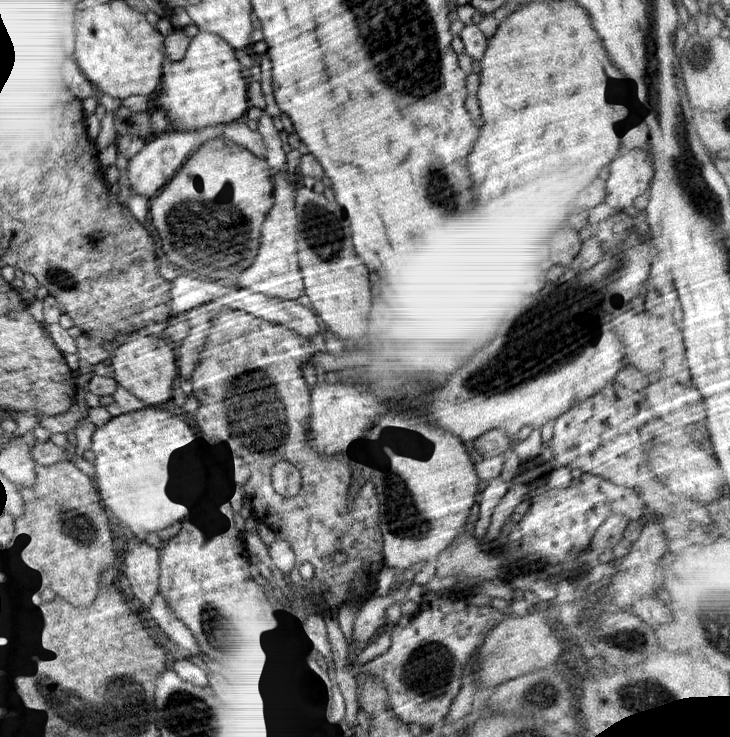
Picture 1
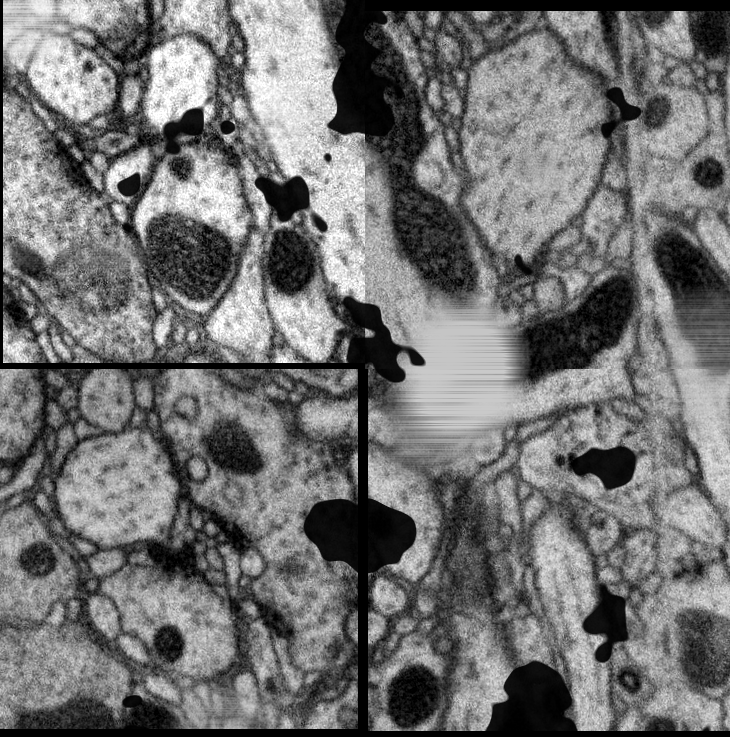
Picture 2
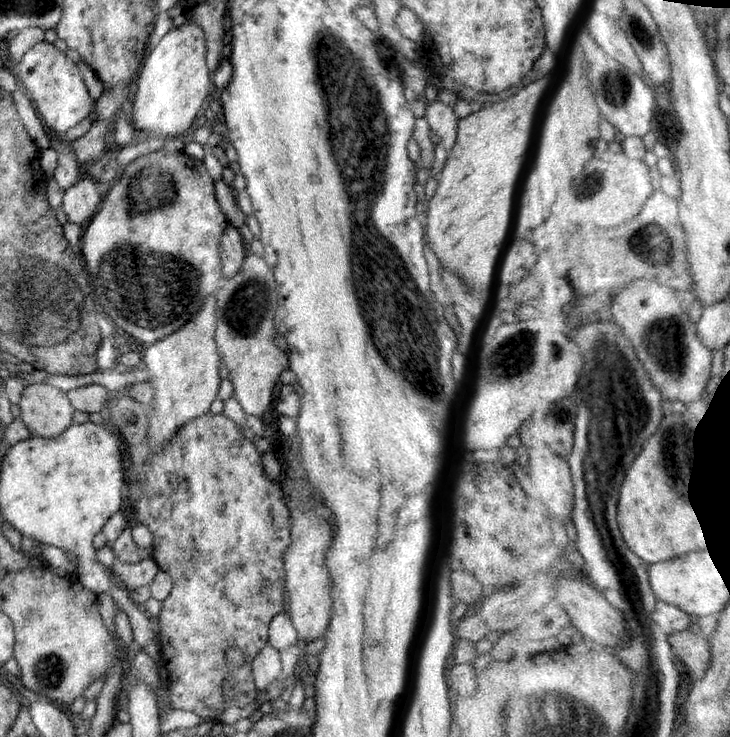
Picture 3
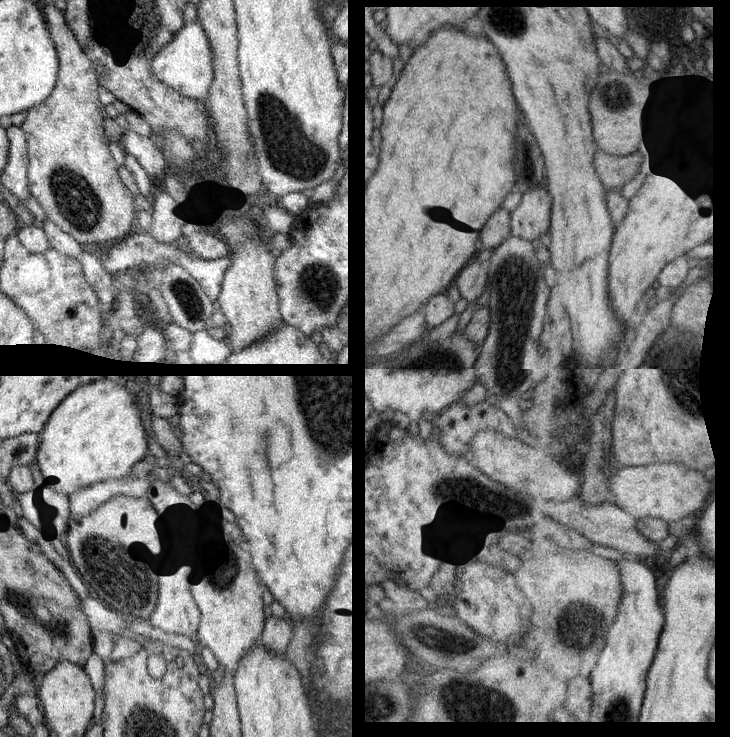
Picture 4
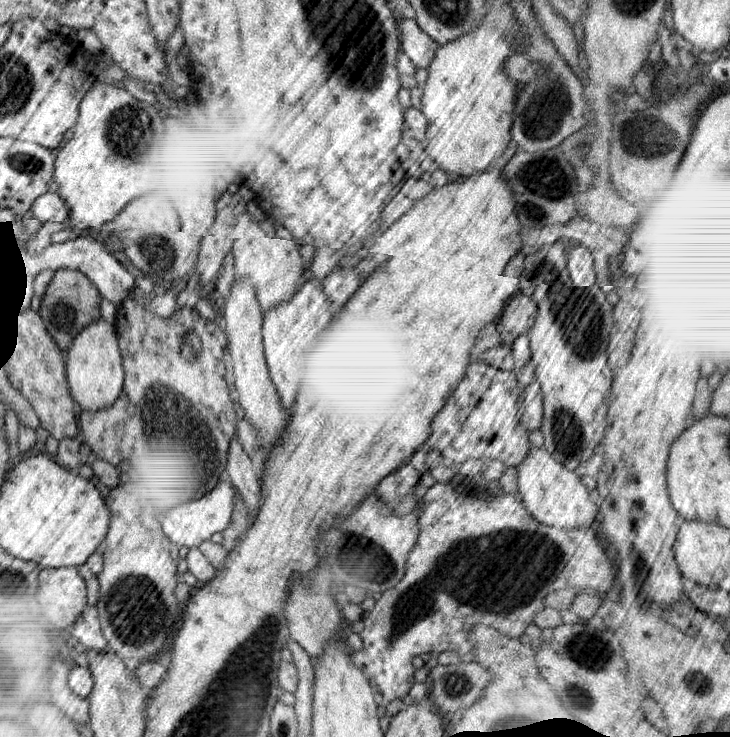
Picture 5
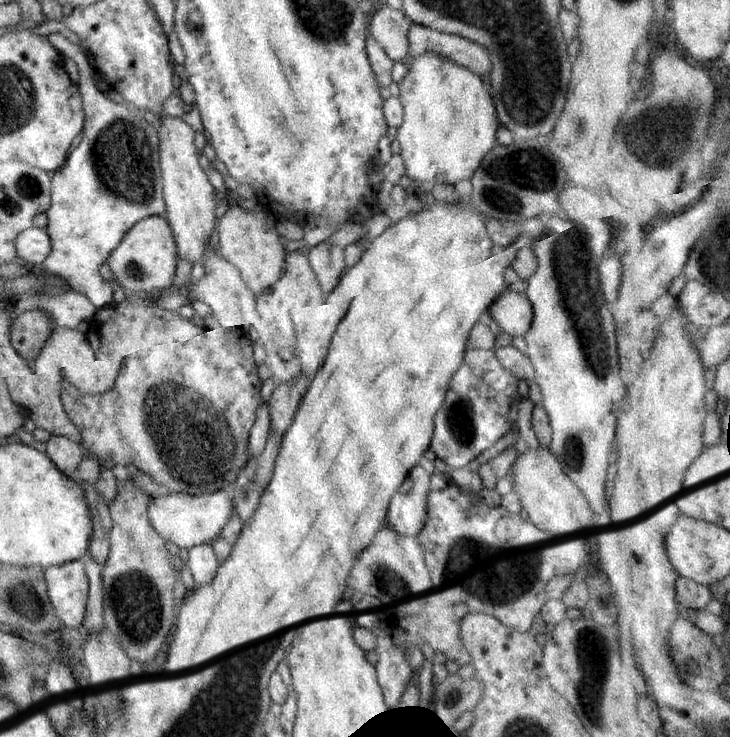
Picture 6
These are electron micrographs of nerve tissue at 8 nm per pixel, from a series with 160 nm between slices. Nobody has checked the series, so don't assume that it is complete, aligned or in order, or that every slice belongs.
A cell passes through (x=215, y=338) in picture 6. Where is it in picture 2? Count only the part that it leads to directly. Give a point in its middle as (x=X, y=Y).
(x=297, y=510)

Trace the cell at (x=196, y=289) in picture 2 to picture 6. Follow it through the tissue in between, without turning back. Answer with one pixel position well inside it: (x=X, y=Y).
(x=145, y=262)

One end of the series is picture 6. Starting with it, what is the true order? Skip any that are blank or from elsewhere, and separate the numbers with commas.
6, 5, 4, 1, 2, 3

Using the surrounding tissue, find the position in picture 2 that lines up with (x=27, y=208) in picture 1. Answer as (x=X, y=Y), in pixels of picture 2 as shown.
(x=12, y=219)

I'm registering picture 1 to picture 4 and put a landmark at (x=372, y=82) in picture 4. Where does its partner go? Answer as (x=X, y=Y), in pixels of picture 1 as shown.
(x=461, y=55)

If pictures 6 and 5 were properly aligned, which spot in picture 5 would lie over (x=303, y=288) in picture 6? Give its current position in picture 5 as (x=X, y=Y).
(x=316, y=286)

